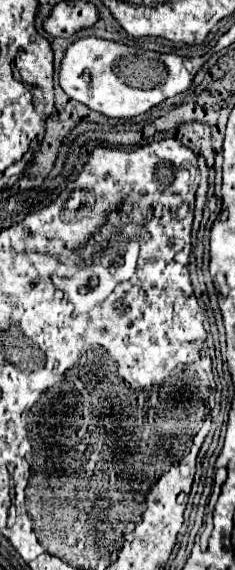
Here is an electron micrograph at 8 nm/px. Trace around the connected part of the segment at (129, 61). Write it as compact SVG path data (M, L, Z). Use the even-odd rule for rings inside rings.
M84 37L68 47L62 59L60 85L68 97L106 117L136 117L188 90L195 75L194 61L190 57L142 51L98 37Z

